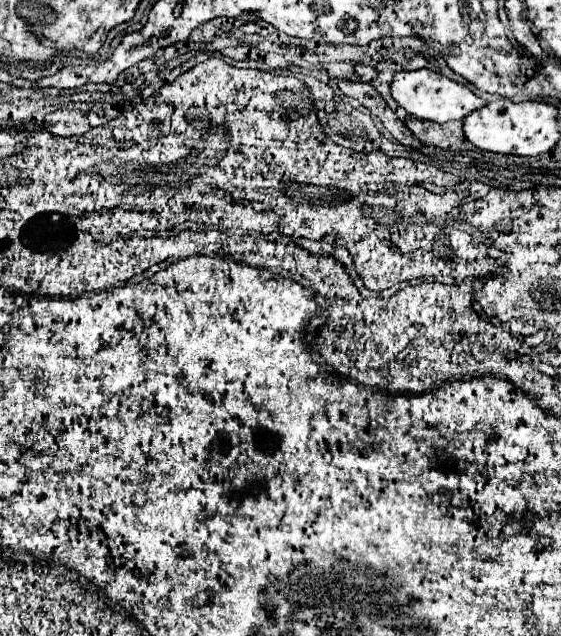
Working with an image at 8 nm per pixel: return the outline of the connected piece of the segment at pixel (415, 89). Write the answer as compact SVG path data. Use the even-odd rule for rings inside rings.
M417 69L417 71L399 71L393 75L391 81L391 97L411 115L435 123L447 123L453 119L463 119L471 111L479 109L483 99L479 99L467 85L461 85L457 81L447 79L439 71L431 69Z

